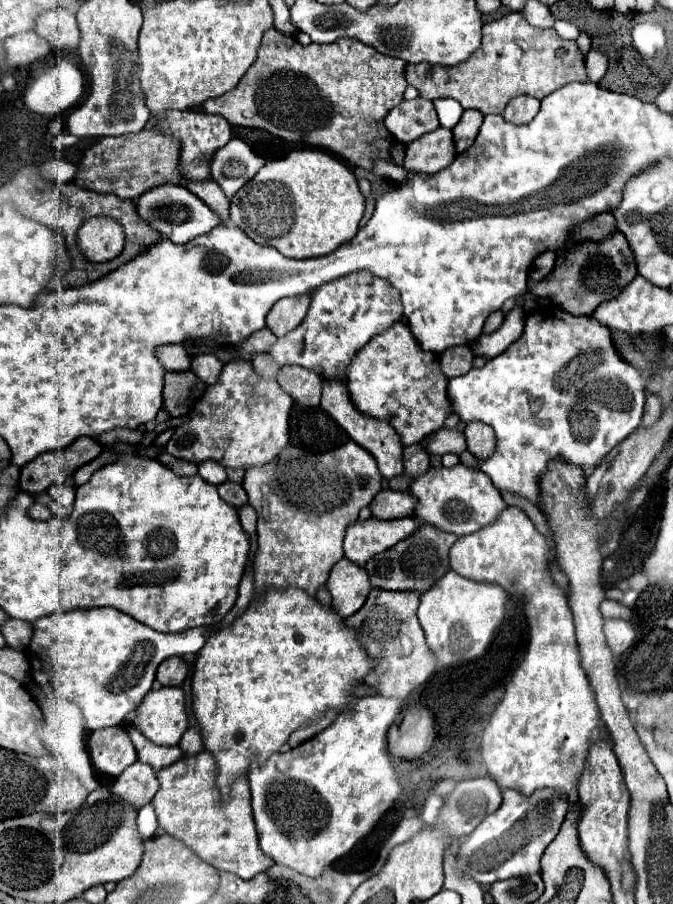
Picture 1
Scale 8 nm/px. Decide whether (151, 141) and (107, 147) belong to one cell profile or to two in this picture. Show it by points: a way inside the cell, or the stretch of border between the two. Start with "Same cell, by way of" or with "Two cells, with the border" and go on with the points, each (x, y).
Same cell, by way of (140, 140), (118, 151)

